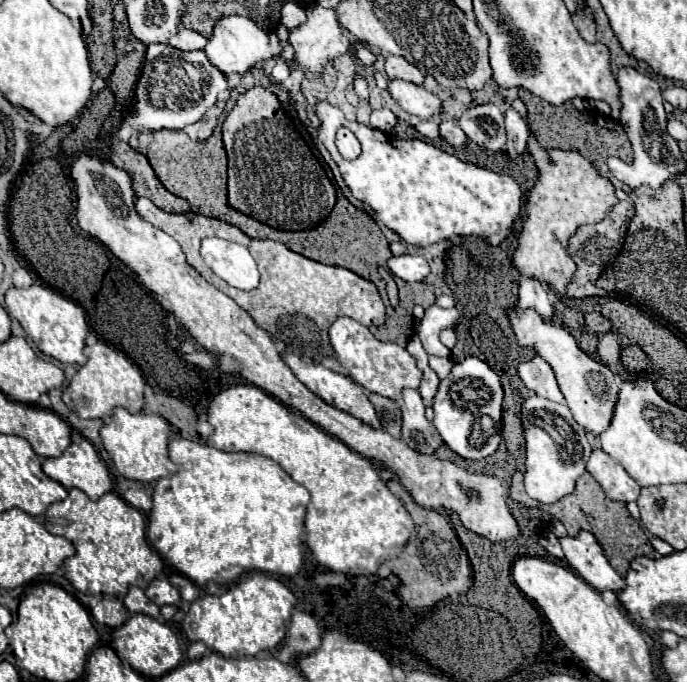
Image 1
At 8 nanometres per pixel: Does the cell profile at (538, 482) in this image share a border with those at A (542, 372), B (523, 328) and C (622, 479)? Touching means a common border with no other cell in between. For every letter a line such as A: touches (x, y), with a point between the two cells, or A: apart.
A: touches (550, 399)
B: touches (574, 418)
C: touches (587, 461)

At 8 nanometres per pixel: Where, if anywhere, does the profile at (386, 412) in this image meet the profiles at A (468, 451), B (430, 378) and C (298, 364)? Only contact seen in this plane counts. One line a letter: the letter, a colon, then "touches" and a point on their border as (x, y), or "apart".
A: apart
B: apart
C: touches (375, 411)

